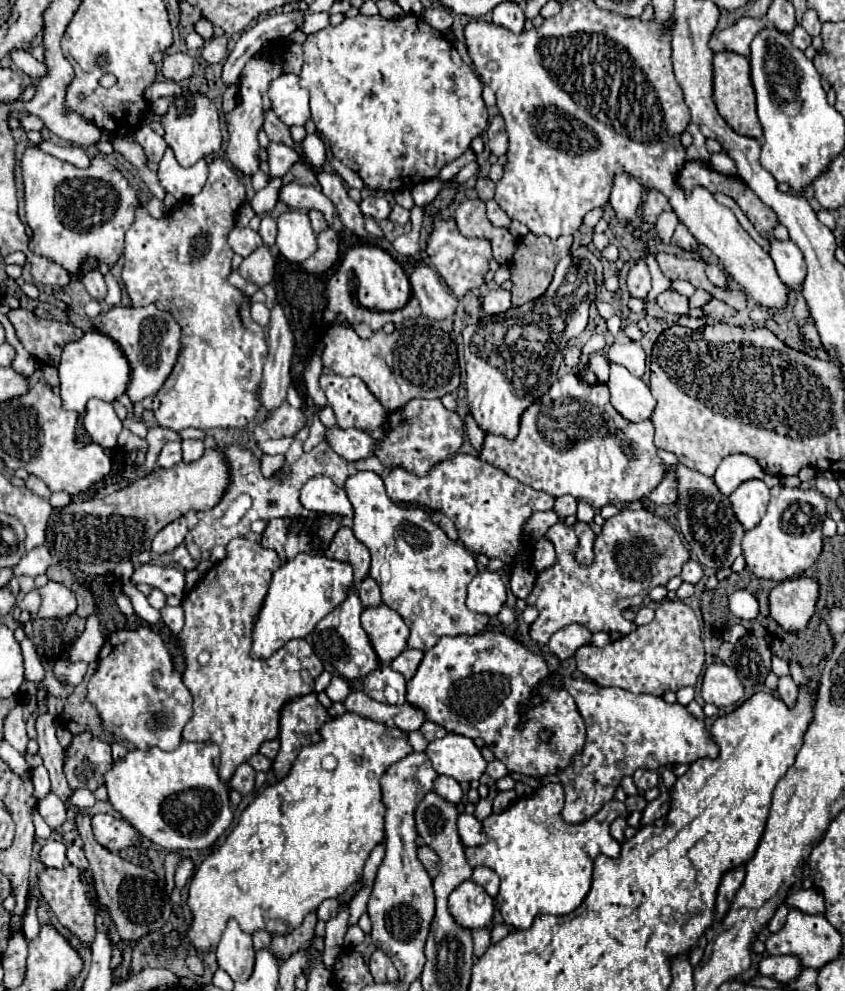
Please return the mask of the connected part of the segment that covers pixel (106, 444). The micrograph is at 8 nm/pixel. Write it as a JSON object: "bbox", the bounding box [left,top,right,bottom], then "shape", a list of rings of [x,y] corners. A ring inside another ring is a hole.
{"bbox":[83,400,123,450],"shape":[[[91,400],[87,404],[83,424],[85,424],[85,430],[91,436],[91,440],[97,442],[101,448],[113,450],[117,446],[117,436],[123,426],[109,402]]]}

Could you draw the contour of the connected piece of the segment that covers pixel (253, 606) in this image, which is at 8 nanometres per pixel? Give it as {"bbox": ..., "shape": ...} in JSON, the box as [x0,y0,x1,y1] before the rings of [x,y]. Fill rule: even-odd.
{"bbox":[179,538,323,782],"shape":[[[247,538],[231,540],[225,550],[227,556],[207,570],[185,594],[185,626],[179,636],[185,636],[187,668],[183,682],[193,694],[193,716],[183,728],[183,740],[217,744],[221,748],[219,776],[223,782],[229,782],[239,764],[257,754],[263,742],[277,738],[281,706],[285,706],[289,698],[313,692],[315,678],[323,672],[323,664],[303,638],[289,640],[269,660],[251,658],[253,622],[265,600],[269,580],[283,562],[277,552],[249,542]],[[203,650],[211,654],[211,660],[199,666],[197,656]]]}

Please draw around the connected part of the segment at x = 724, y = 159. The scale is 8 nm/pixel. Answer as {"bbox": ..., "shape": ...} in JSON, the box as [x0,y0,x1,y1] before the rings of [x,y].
{"bbox":[711,150,737,176],"shape":[[[721,150],[717,154],[711,154],[711,168],[717,170],[719,174],[731,174],[731,176],[737,174],[735,162],[725,154],[725,150]]]}

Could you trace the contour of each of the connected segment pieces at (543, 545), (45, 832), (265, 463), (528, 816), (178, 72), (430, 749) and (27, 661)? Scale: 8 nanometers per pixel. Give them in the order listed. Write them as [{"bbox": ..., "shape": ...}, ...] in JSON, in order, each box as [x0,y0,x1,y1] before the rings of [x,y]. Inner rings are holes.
[{"bbox":[533,536,555,572],"shape":[[[547,536],[539,538],[539,542],[535,544],[533,558],[535,558],[535,570],[537,570],[537,572],[547,570],[547,568],[553,566],[553,562],[555,562],[555,548],[553,548],[553,544],[549,542]]]},{"bbox":[33,810,53,838],"shape":[[[33,810],[33,824],[35,824],[35,838],[49,838],[49,834],[53,832],[45,820],[41,818],[41,814],[37,810]]]},{"bbox":[261,454,285,478],"shape":[[[265,454],[261,458],[261,472],[263,472],[263,476],[269,478],[269,474],[273,474],[275,470],[279,470],[283,466],[283,462],[285,462],[285,456],[283,454],[277,454],[277,456],[267,456]]]},{"bbox":[465,784,629,930],"shape":[[[543,784],[529,798],[521,798],[511,808],[483,820],[487,842],[479,848],[478,861],[473,858],[473,848],[476,847],[465,848],[466,858],[472,868],[486,866],[495,870],[501,878],[501,888],[495,902],[505,924],[517,930],[527,930],[533,924],[533,918],[541,912],[555,916],[571,914],[577,906],[581,906],[591,888],[593,860],[599,854],[617,858],[621,852],[621,844],[611,838],[609,826],[615,818],[629,814],[623,802],[607,802],[583,824],[563,822],[563,802],[565,794],[561,784]],[[555,814],[559,814],[559,818],[549,824],[549,816]]]},{"bbox":[161,52,195,82],"shape":[[[173,52],[173,54],[165,56],[161,70],[163,70],[165,78],[169,78],[173,82],[185,82],[193,74],[193,64],[195,64],[195,60],[189,54]]]},{"bbox":[425,734,487,782],"shape":[[[447,734],[429,742],[425,754],[433,762],[437,774],[451,776],[457,782],[479,780],[487,766],[473,740],[461,734]]]},{"bbox":[21,637,45,690],"shape":[[[25,637],[21,642],[21,652],[24,659],[24,678],[25,680],[35,683],[37,690],[45,690],[41,688],[43,674],[45,673],[41,665],[41,660],[38,658],[33,641]]]}]

